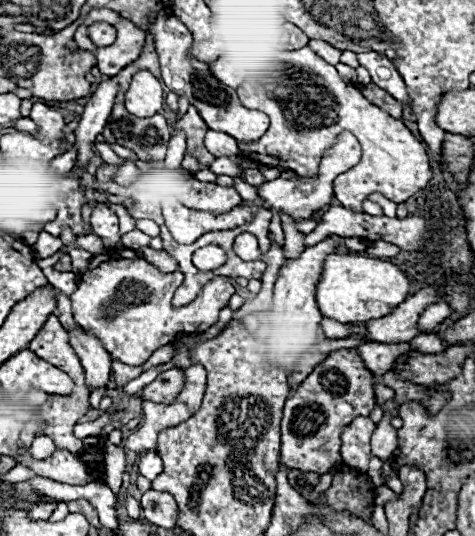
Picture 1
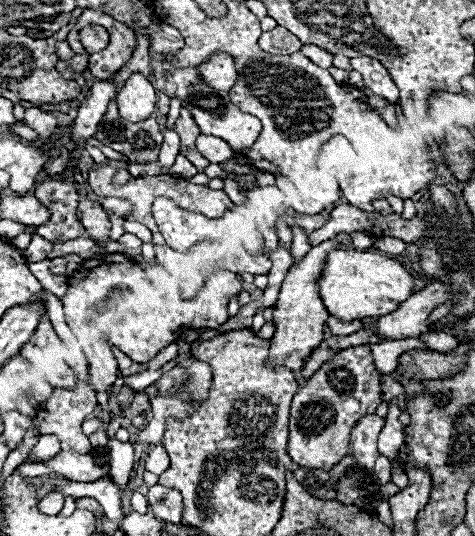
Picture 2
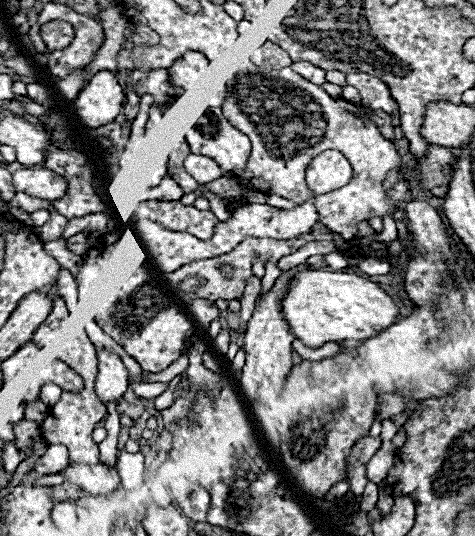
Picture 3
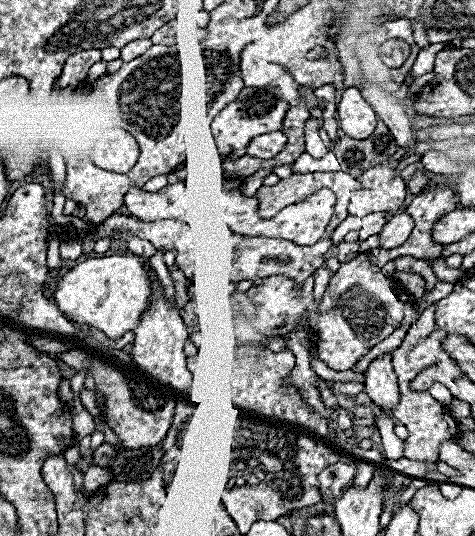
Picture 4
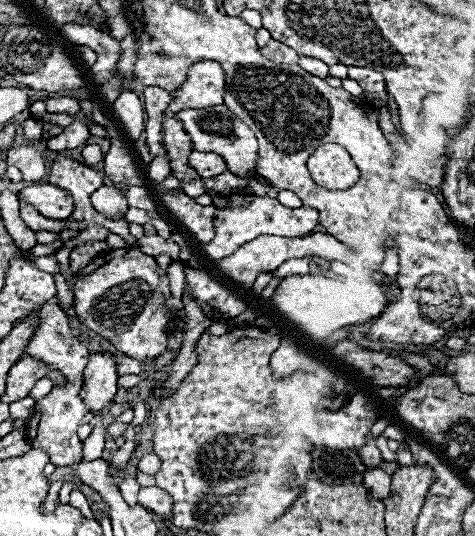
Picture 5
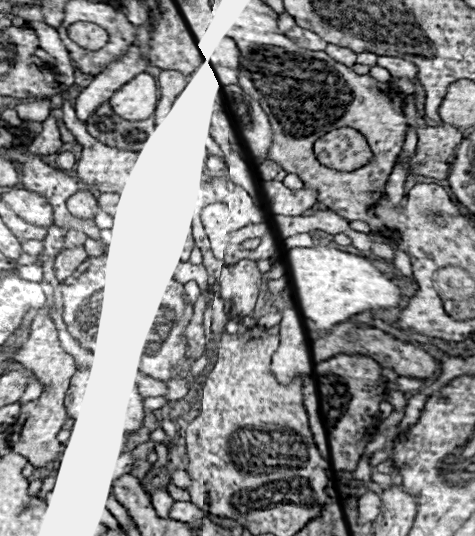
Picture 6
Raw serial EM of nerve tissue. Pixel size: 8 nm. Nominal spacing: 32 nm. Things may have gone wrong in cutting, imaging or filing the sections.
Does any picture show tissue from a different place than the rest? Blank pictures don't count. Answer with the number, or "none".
none

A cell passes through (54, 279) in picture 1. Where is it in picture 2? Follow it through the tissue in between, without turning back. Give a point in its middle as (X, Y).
(56, 285)

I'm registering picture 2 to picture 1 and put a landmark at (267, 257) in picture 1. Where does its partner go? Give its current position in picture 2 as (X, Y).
(274, 253)

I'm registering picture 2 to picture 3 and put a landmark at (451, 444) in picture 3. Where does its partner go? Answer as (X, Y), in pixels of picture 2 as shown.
(456, 423)

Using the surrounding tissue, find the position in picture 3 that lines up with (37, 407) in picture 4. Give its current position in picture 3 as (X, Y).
(427, 451)

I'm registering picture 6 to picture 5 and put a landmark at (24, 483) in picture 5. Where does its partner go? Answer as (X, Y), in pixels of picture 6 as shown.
(2, 485)

